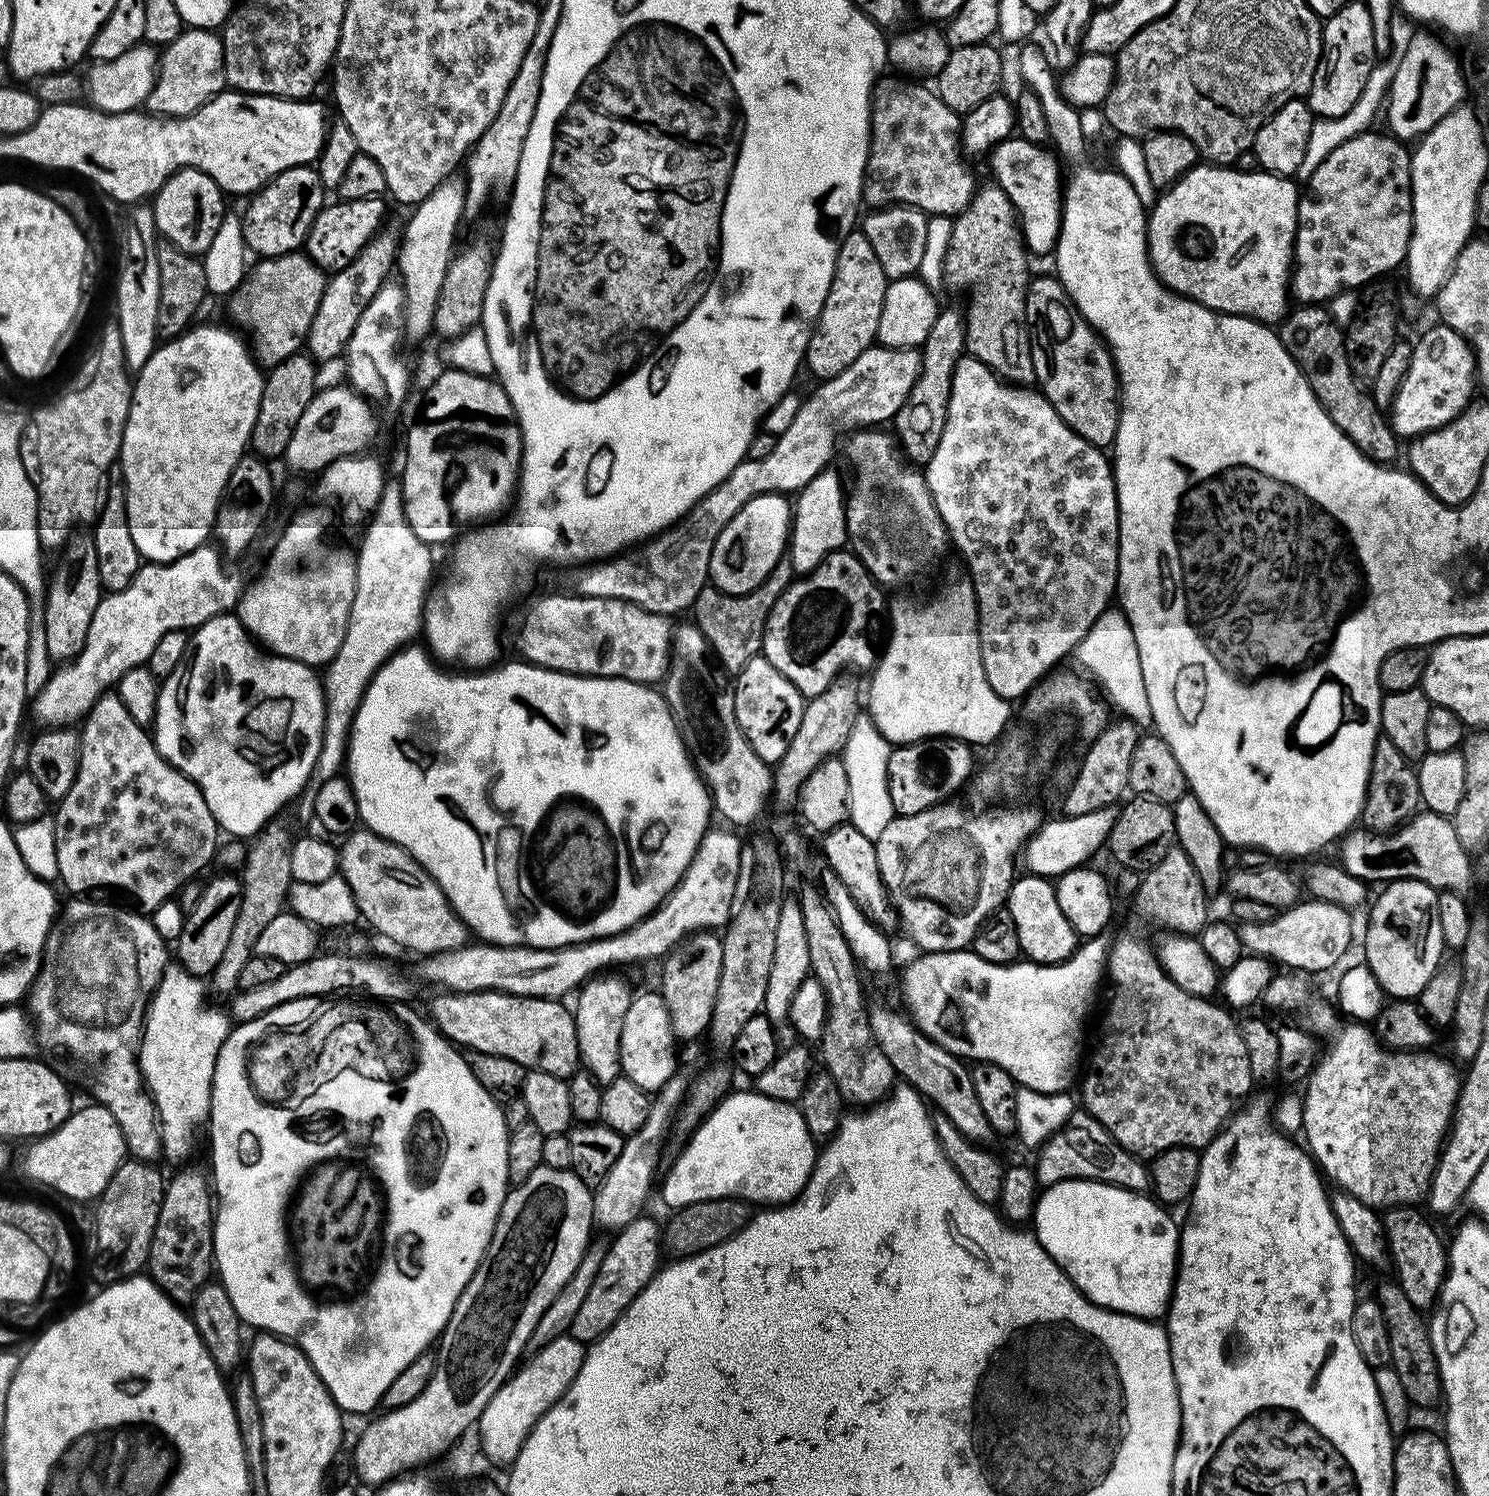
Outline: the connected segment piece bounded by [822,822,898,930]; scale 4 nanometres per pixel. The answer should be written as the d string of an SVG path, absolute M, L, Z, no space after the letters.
M850 822L840 824L832 832L823 833L824 856L828 859L827 867L839 878L842 886L850 890L854 902L868 915L869 920L881 930L897 927L898 913L891 900L888 899L888 891L884 889L884 883L878 870L878 854L873 840L866 838L862 830L858 830Z

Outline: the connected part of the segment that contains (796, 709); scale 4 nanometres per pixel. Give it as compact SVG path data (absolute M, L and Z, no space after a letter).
M764 655L750 658L741 672L734 676L734 714L742 734L746 734L746 742L754 746L754 754L762 758L770 766L777 762L790 750L790 742L794 734L798 734L798 726L802 726L802 714L806 698L796 689L794 682L786 678Z

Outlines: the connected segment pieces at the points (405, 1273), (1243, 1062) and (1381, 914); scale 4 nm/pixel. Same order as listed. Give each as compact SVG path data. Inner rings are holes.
M321 997L298 998L294 1002L286 1002L282 1006L278 1006L250 1022L236 1024L229 1031L226 1042L218 1054L218 1062L214 1066L212 1106L208 1109L208 1120L210 1125L212 1124L212 1172L210 1171L210 1176L214 1181L214 1196L218 1201L214 1208L212 1247L214 1249L214 1268L218 1276L220 1272L219 1283L223 1285L234 1310L247 1327L249 1324L250 1327L256 1328L252 1330L282 1336L302 1349L308 1361L314 1366L316 1373L322 1378L326 1390L332 1395L336 1405L340 1407L341 1413L349 1414L348 1412L368 1412L375 1404L376 1406L379 1405L382 1395L391 1386L391 1383L412 1362L425 1355L433 1347L434 1341L440 1333L443 1332L462 1290L470 1282L474 1270L480 1265L480 1259L484 1257L484 1252L488 1248L496 1219L500 1213L500 1207L508 1194L510 1185L508 1167L506 1166L506 1150L508 1149L510 1129L504 1121L503 1107L493 1096L486 1094L486 1090L482 1090L478 1078L474 1078L474 1074L468 1063L464 1061L463 1055L449 1043L443 1032L433 1027L427 1019L424 1021L414 1009L407 1008L407 1003L369 1002L364 998L340 998L337 1000L340 1000L337 1004L324 1008L325 1001Z
M1116 936L1111 941L1111 948L1108 951L1106 984L1112 987L1112 993L1109 994L1108 1005L1104 1008L1104 1025L1100 1028L1100 1037L1096 1040L1096 1049L1093 1050L1092 1061L1088 1064L1088 1073L1085 1074L1084 1081L1080 1084L1081 1097L1079 1096L1079 1099L1082 1101L1083 1111L1089 1112L1115 1138L1118 1146L1122 1146L1131 1156L1144 1162L1151 1161L1153 1157L1161 1155L1171 1148L1202 1150L1219 1134L1220 1129L1228 1123L1230 1117L1237 1111L1241 1101L1252 1092L1250 1091L1251 1088L1254 1088L1249 1055L1246 1052L1241 1025L1237 1018L1235 1020L1231 1016L1233 1013L1223 1003L1220 1003L1221 1005L1215 1004L1215 999L1207 996L1195 996L1186 990L1182 990L1182 986L1178 986L1165 974L1157 953L1153 949L1151 952L1136 936L1120 936L1118 938Z
M1394 880L1376 901L1364 932L1366 965L1389 997L1412 1000L1430 982L1445 959L1446 945L1439 921L1437 889L1420 880Z

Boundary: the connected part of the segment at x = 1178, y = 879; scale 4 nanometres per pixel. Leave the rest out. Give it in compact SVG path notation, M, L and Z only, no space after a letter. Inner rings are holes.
M1179 846L1172 847L1172 849L1170 849L1166 854L1166 858L1162 858L1162 862L1158 862L1158 866L1154 866L1151 870L1149 870L1149 872L1143 873L1141 880L1144 881L1142 881L1136 888L1136 912L1138 915L1145 916L1150 923L1157 924L1158 927L1164 928L1160 930L1167 930L1172 934L1200 934L1204 931L1205 925L1208 924L1210 920L1210 916L1208 916L1208 904L1210 904L1210 900L1209 897L1204 894L1204 887L1198 878L1198 870L1194 870L1192 860L1190 858L1186 858L1186 854L1179 848Z

